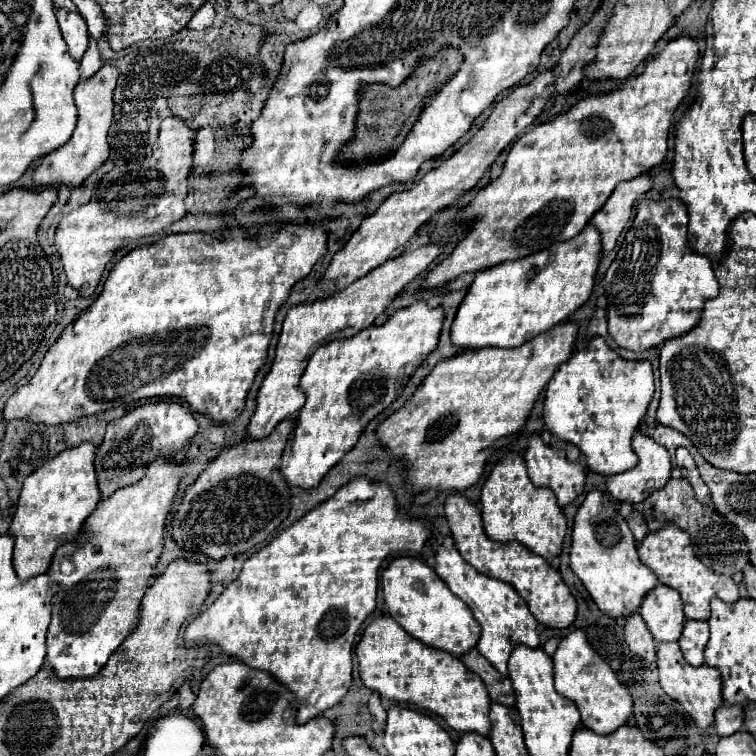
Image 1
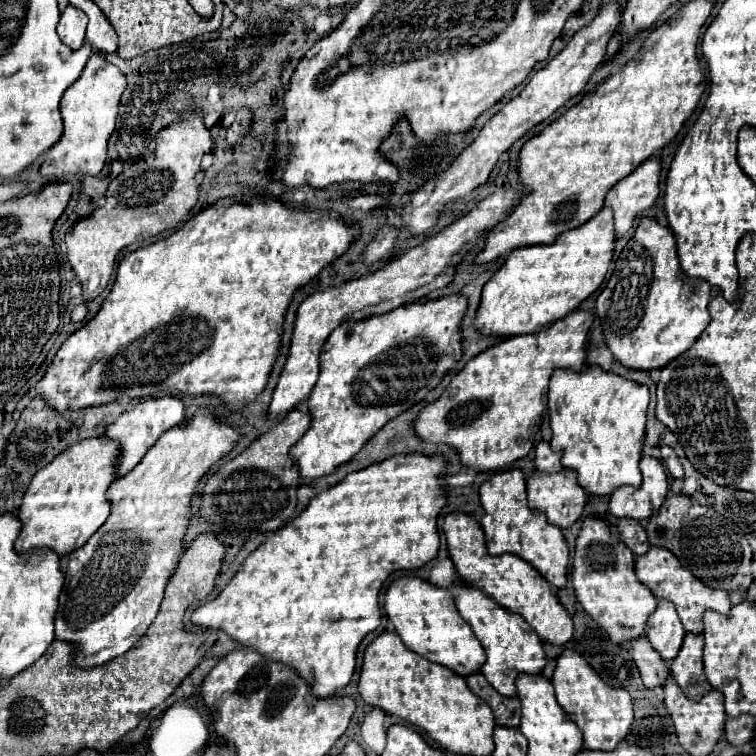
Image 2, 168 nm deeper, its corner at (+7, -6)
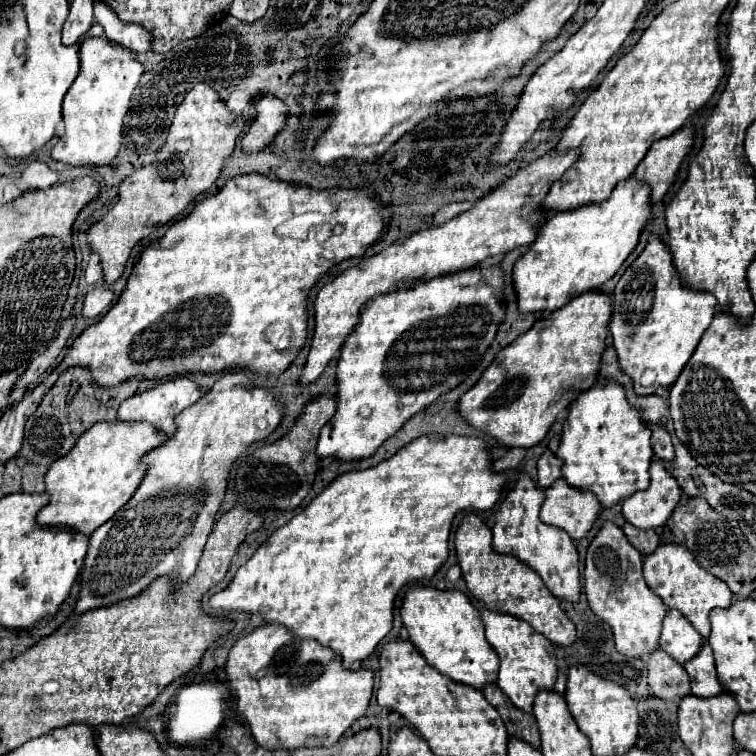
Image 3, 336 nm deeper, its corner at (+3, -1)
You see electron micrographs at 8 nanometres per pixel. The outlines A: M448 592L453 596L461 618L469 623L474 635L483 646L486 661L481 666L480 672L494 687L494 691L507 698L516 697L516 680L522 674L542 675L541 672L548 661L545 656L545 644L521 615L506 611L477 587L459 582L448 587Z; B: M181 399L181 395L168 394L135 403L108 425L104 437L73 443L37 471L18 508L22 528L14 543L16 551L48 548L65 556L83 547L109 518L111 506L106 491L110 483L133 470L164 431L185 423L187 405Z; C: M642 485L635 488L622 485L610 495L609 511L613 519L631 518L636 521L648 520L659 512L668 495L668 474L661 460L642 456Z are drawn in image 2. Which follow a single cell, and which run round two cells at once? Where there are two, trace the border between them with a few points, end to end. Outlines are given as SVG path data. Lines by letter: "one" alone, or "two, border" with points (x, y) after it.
A: one
B: two, border (103, 437), (112, 438), (121, 445), (119, 460), (115, 468), (116, 477)
C: one

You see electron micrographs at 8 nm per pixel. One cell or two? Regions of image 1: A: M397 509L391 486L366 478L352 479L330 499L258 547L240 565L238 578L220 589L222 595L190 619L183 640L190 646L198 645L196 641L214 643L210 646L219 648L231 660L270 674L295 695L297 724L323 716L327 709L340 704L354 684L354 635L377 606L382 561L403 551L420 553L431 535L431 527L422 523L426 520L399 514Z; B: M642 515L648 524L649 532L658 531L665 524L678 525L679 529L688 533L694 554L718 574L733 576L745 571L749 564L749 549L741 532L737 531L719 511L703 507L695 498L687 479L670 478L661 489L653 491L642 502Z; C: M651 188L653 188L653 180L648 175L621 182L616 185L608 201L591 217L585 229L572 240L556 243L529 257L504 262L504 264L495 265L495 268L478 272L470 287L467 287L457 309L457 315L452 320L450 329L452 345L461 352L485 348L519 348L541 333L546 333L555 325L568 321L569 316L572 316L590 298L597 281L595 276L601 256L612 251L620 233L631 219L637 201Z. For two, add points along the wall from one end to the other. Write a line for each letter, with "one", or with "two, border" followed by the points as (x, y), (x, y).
A: one
B: one
C: two, border (589, 224), (599, 232), (600, 252), (602, 254)

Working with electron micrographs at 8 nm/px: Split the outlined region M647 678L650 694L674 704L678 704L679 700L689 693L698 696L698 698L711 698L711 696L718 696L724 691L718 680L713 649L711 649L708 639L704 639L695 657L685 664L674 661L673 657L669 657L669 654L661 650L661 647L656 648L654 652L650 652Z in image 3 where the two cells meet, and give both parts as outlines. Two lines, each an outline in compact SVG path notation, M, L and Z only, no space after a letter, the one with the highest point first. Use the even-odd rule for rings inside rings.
M704 639L695 657L682 666L689 676L690 690L694 696L711 698L724 691L718 680L713 649L711 649L708 639Z
M661 647L650 652L647 678L650 694L659 699L678 704L681 698L691 693L690 679L682 664L669 657Z

